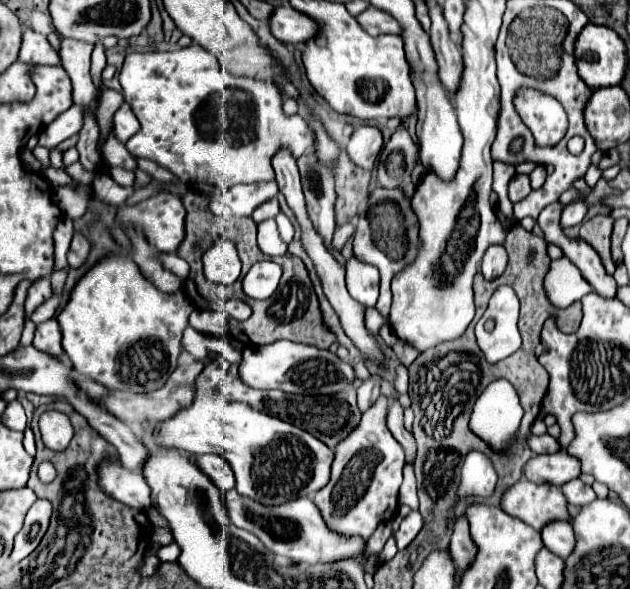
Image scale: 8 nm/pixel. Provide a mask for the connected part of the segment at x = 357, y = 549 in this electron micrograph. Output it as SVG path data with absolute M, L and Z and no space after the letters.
M235 491L225 493L223 499L229 509L229 519L233 525L255 533L263 541L263 545L267 545L269 551L273 551L275 555L287 557L293 563L307 563L307 565L337 563L343 559L365 555L367 539L355 537L355 535L351 535L351 537L341 535L341 533L335 533L333 529L329 529L327 523L323 521L323 515L317 509L317 505L307 497L295 499L287 505L279 505L279 507L259 505L247 497L239 497L239 493L235 493Z

